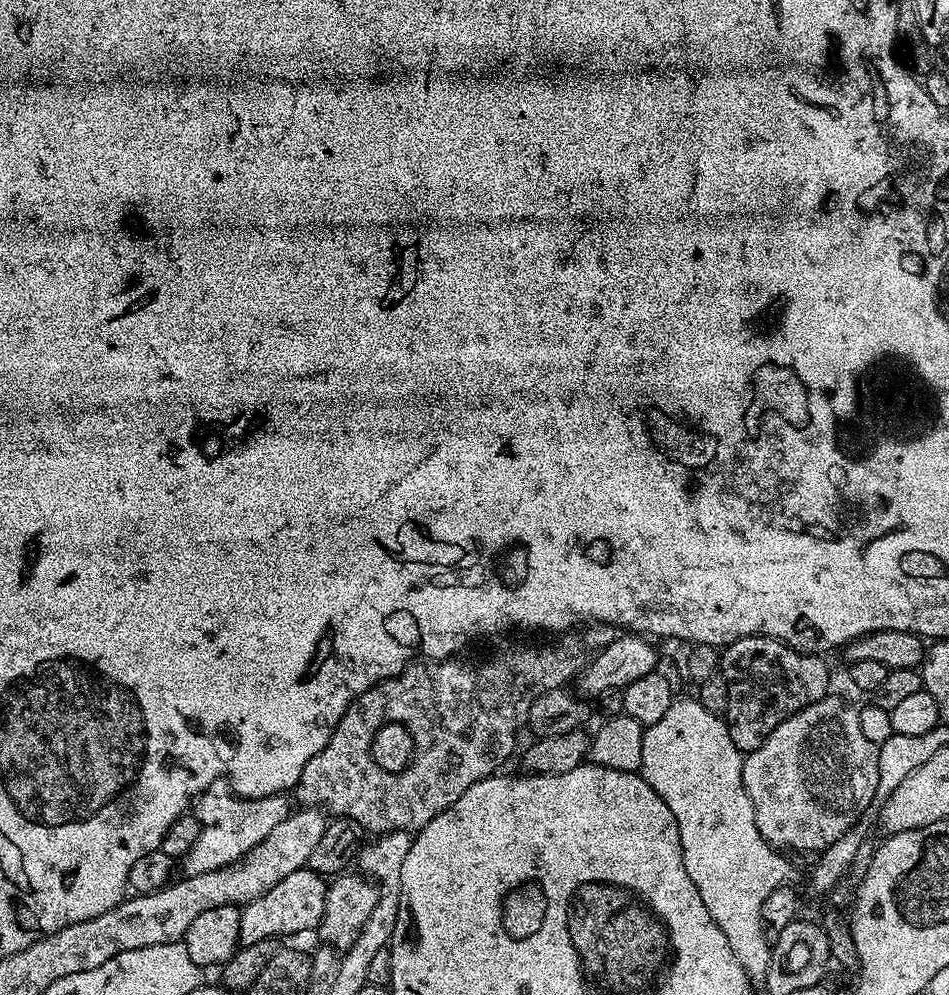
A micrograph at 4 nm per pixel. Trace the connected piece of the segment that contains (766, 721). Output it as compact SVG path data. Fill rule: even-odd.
M747 636L721 651L719 675L726 678L726 690L730 690L726 723L740 752L747 754L760 748L786 718L829 695L828 668L820 660L819 655L796 652L784 641L769 636Z

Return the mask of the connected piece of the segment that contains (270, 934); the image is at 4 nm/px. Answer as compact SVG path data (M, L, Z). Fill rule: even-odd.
M299 868L294 874L282 878L278 886L266 890L249 904L243 905L240 917L239 940L241 947L254 945L262 940L281 938L280 936L296 936L299 932L308 932L319 929L323 911L326 910L326 898L329 885L325 877L319 876L311 868Z

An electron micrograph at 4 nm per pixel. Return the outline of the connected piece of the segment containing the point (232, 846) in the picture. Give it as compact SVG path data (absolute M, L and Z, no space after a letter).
M209 790L199 797L194 804L194 815L201 824L197 841L182 860L188 876L198 876L214 872L219 868L231 868L247 852L254 850L278 826L278 822L290 815L287 795L267 796L257 800L246 800L242 796L229 794L227 791Z

